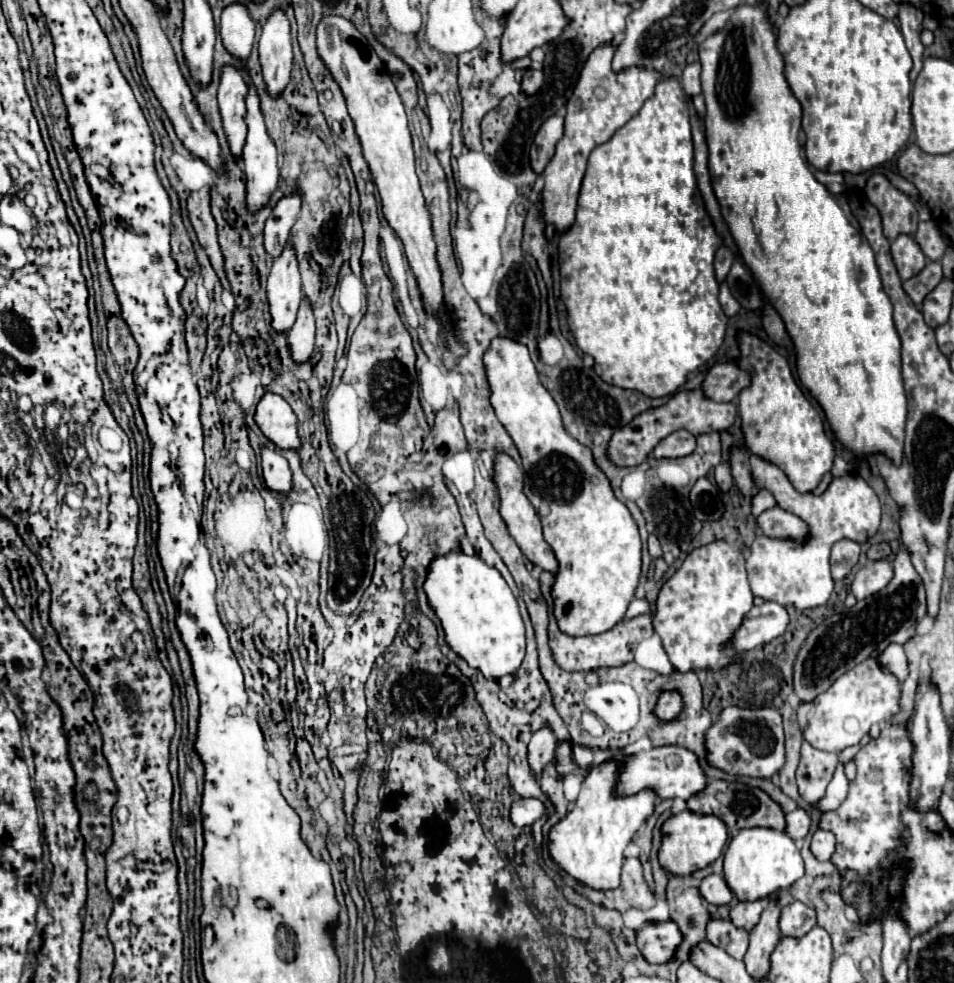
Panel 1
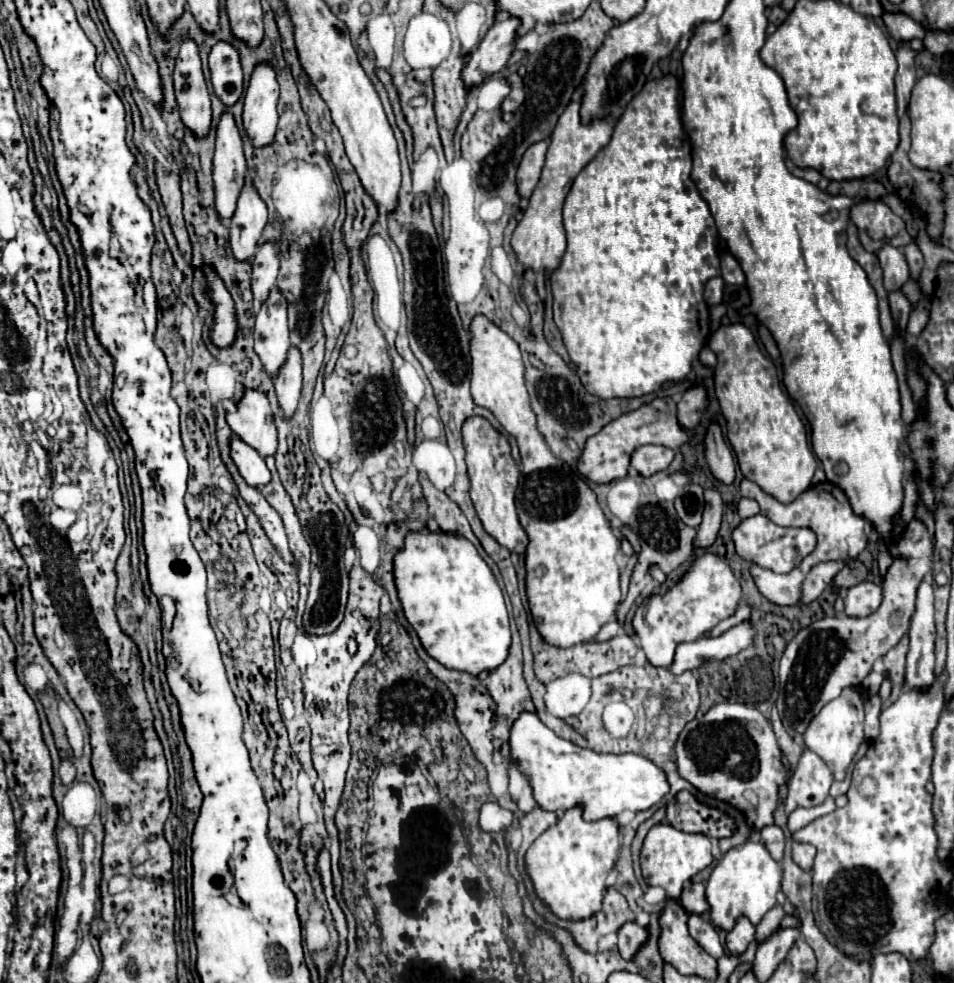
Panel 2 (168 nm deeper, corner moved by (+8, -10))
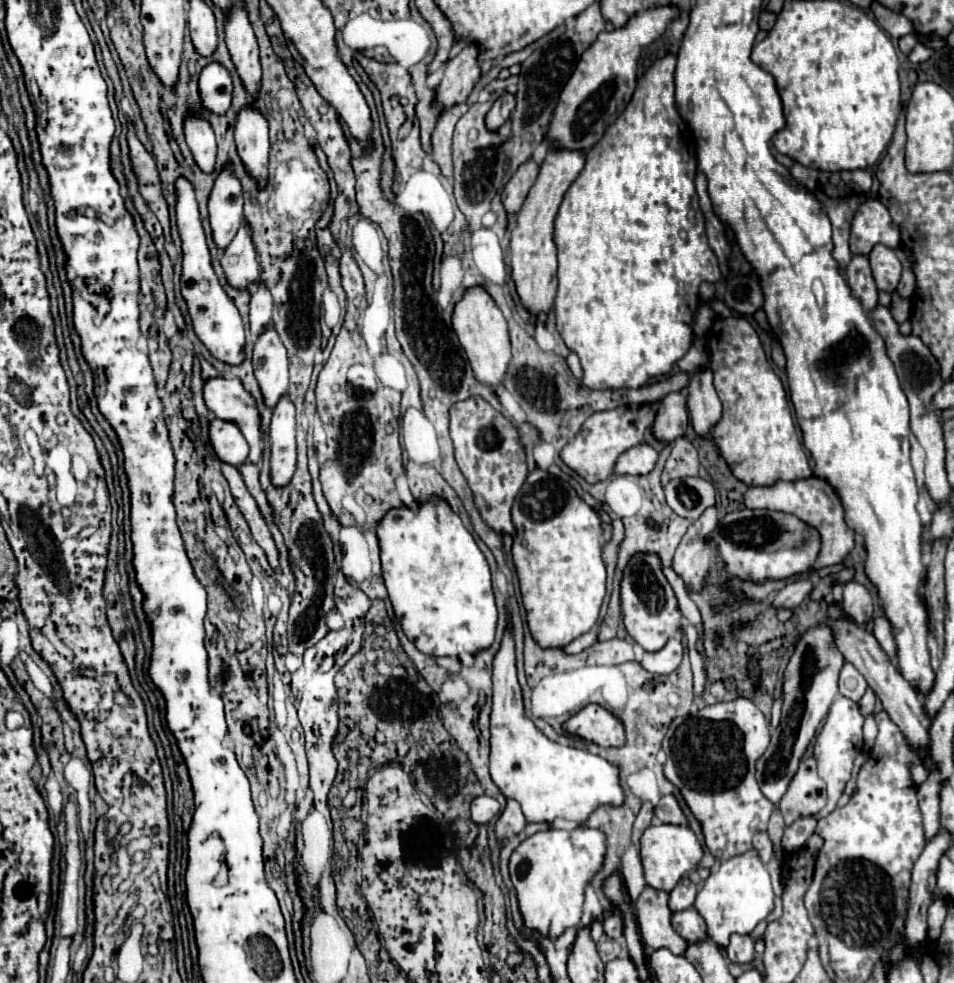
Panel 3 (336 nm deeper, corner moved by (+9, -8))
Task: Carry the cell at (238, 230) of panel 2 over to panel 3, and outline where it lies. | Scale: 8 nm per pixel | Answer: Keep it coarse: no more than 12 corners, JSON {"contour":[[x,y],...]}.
{"contour":[[247,225],[225,249],[227,283],[243,291],[257,283],[259,261]]}

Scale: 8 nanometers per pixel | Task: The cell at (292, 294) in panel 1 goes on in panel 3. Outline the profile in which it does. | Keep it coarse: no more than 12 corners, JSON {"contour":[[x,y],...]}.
{"contour":[[269,327],[253,369],[265,405],[287,395],[287,349]]}

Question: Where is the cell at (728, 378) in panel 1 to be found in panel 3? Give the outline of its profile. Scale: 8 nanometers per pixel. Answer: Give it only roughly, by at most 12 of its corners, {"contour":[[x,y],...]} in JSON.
{"contour":[[669,393],[655,409],[653,437],[671,443],[687,427],[685,393]]}

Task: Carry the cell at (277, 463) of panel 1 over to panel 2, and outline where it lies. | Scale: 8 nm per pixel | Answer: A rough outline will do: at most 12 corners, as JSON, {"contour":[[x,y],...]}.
{"contour":[[240,437],[230,455],[250,487],[264,487],[272,473],[256,449]]}

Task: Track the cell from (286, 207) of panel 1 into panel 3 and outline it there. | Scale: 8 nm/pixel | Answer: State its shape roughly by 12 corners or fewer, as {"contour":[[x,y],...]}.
{"contour":[[265,285],[251,295],[249,325],[253,335],[271,323],[273,301]]}

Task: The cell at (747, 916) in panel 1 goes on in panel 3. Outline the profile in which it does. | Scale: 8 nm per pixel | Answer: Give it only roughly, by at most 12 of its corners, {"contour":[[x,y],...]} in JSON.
{"contour":[[731,935],[731,963],[751,963],[755,957],[749,935]]}

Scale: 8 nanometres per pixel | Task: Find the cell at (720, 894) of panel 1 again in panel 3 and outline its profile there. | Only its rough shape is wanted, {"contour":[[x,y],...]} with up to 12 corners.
{"contour":[[683,877],[669,893],[669,909],[693,907],[697,885]]}

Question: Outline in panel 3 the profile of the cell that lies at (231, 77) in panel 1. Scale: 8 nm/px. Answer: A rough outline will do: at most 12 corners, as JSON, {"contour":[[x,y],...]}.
{"contour":[[227,165],[209,197],[213,241],[225,251],[243,223],[241,183]]}

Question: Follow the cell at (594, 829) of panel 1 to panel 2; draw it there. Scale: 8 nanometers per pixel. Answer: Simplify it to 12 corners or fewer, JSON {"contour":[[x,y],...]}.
{"contour":[[564,813],[526,853],[560,919],[600,911],[620,825]]}

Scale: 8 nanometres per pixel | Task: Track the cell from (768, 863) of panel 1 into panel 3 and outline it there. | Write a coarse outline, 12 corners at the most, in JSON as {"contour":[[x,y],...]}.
{"contour":[[757,851],[721,861],[697,893],[707,939],[727,947],[773,911]]}

